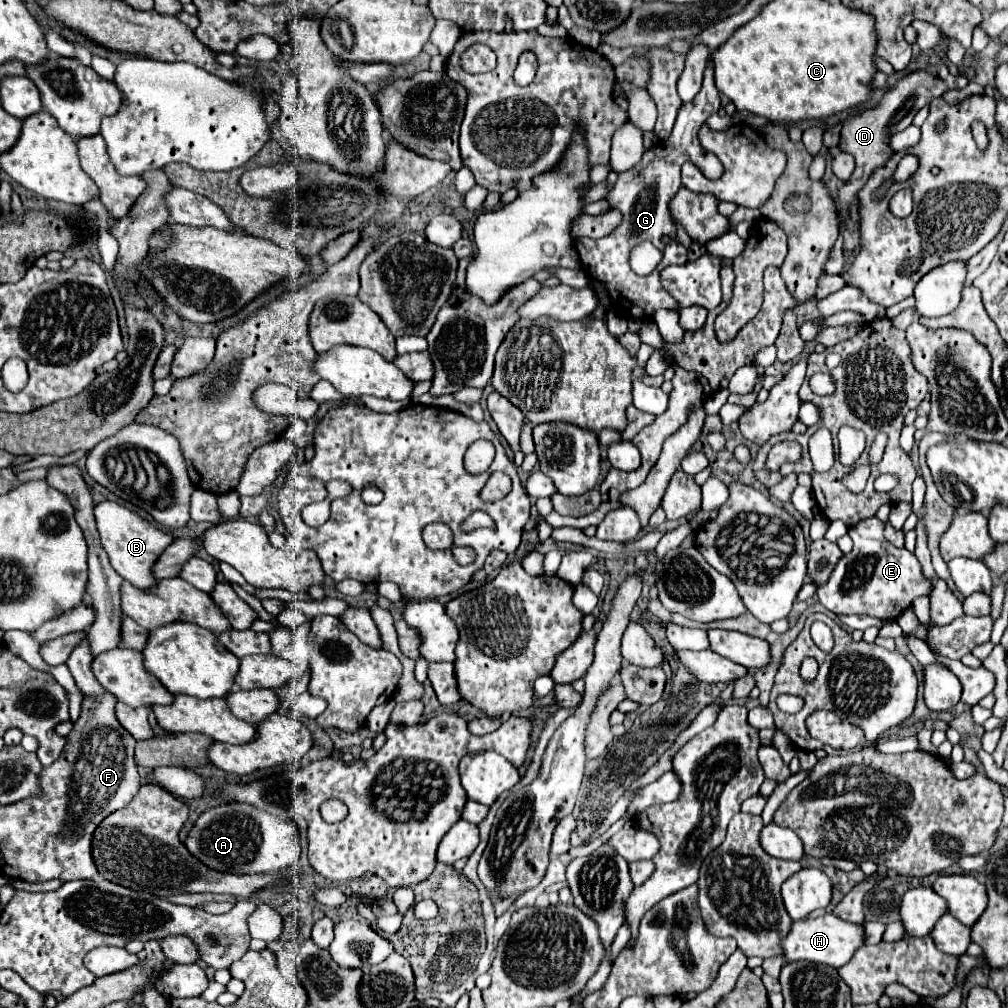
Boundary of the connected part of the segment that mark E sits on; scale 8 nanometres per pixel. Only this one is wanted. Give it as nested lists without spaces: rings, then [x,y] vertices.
[[[875,516],[849,528],[853,550],[841,556],[831,578],[821,588],[817,588],[819,602],[827,610],[835,612],[837,616],[869,614],[875,618],[891,620],[899,618],[899,614],[907,610],[917,596],[929,594],[931,582],[923,578],[915,554],[907,552],[905,548],[895,548],[891,542],[887,542],[883,528],[885,524]]]

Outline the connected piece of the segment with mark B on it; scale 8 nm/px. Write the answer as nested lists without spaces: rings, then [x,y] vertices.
[[[105,500],[95,506],[95,520],[97,520],[97,530],[101,534],[103,548],[109,554],[111,566],[137,588],[153,586],[157,580],[151,576],[151,566],[155,564],[159,554],[173,542],[173,536],[155,528],[153,524],[149,524],[129,508],[111,500]]]

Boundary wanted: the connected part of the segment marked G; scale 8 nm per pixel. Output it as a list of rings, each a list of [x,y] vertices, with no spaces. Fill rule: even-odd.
[[[709,64],[705,70],[705,80],[701,92],[689,102],[679,108],[679,116],[673,128],[673,134],[669,136],[667,142],[657,144],[649,150],[645,150],[641,162],[627,170],[621,172],[613,190],[605,196],[609,206],[613,210],[619,210],[623,214],[621,224],[607,236],[595,240],[595,238],[577,238],[575,248],[581,256],[581,262],[591,278],[597,278],[609,292],[613,308],[623,312],[627,318],[643,320],[647,314],[647,320],[653,318],[655,310],[659,308],[669,308],[669,310],[679,310],[677,300],[661,286],[661,270],[671,266],[671,264],[685,264],[687,262],[687,248],[681,246],[675,238],[675,222],[669,212],[669,202],[675,196],[675,192],[681,188],[681,166],[691,160],[697,166],[705,166],[704,176],[715,180],[723,174],[721,162],[713,154],[705,154],[705,150],[699,144],[697,132],[701,124],[719,110],[719,92],[713,82],[713,66]],[[641,242],[651,242],[651,244],[661,244],[663,250],[663,260],[651,272],[651,276],[637,276],[631,266],[629,266],[629,254],[635,244]]]

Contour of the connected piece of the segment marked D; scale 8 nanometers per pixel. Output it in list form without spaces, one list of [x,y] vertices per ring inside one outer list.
[[[939,64],[937,66],[937,72],[933,72],[933,68],[927,68],[927,70],[915,70],[915,72],[909,72],[905,74],[903,78],[897,80],[895,86],[891,86],[883,96],[881,100],[875,104],[875,108],[865,108],[861,110],[859,114],[853,114],[849,116],[843,124],[841,124],[841,130],[839,130],[839,148],[847,154],[851,154],[855,158],[855,172],[851,174],[849,182],[839,188],[839,200],[841,200],[841,206],[845,208],[849,204],[849,200],[857,198],[857,192],[865,186],[867,178],[871,176],[873,168],[875,166],[881,166],[889,156],[891,156],[891,150],[887,148],[885,140],[899,132],[899,130],[905,130],[913,116],[925,106],[929,104],[929,100],[933,96],[943,96],[947,90],[961,90],[965,88],[969,82],[967,78],[959,78],[959,76],[953,76],[949,72],[949,68],[945,64]]]

